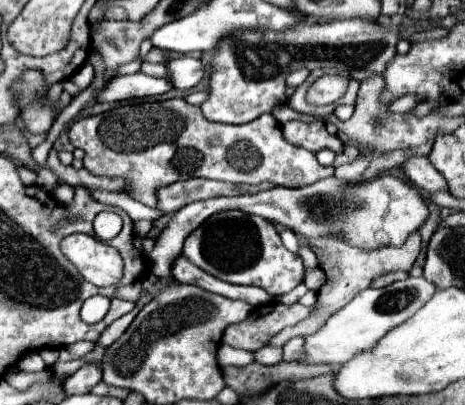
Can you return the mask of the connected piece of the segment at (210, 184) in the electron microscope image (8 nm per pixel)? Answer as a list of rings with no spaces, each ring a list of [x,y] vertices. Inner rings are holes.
[[[191,178],[183,182],[175,182],[171,186],[165,186],[157,192],[157,208],[163,212],[177,212],[183,206],[197,202],[197,200],[209,200],[217,196],[237,196],[243,192],[261,192],[273,188],[271,184],[259,184],[259,186],[245,186],[245,184],[225,184],[217,180],[205,180],[205,178]]]

